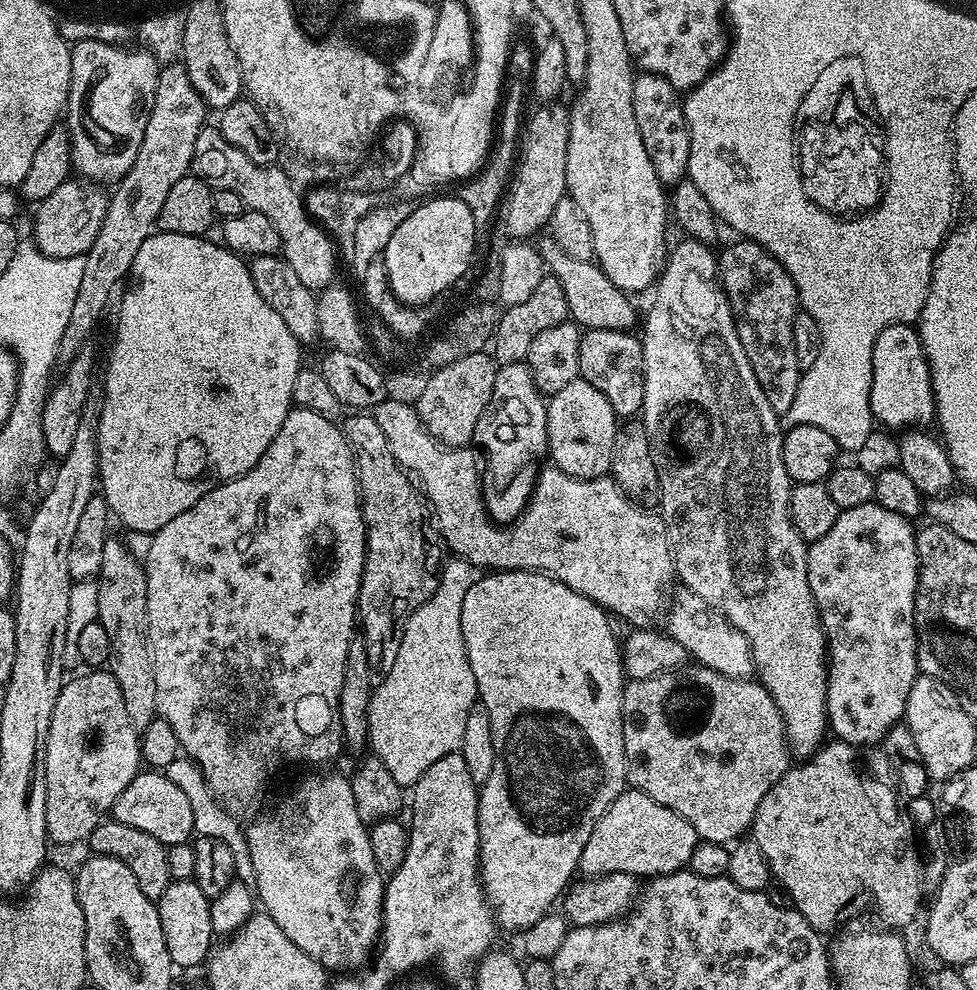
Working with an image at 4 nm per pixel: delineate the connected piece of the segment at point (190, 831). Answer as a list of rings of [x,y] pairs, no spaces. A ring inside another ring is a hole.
[[[141,770],[118,794],[116,805],[110,810],[111,815],[122,826],[134,826],[134,830],[143,830],[158,838],[165,846],[169,844],[187,844],[194,836],[194,817],[190,810],[189,799],[182,794],[181,788],[174,786],[165,773],[160,770]]]

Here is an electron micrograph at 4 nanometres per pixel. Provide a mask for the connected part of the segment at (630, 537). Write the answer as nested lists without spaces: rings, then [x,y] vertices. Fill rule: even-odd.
[[[554,466],[541,467],[536,477],[536,489],[532,491],[523,514],[511,524],[503,525],[490,519],[484,508],[481,475],[479,467],[420,468],[414,472],[422,495],[430,505],[431,515],[432,512],[436,515],[440,536],[448,543],[453,557],[469,560],[480,570],[543,572],[570,586],[570,590],[590,598],[613,617],[629,620],[633,629],[647,629],[655,625],[652,623],[659,616],[661,619],[665,615],[673,591],[672,580],[674,584],[674,565],[668,556],[668,546],[664,544],[666,526],[655,511],[629,500],[615,480],[608,476],[579,480]]]

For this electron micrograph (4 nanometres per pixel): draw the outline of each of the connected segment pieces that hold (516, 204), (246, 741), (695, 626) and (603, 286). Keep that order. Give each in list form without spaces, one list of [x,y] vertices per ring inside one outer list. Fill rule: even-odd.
[[[544,102],[540,109],[523,121],[522,135],[518,143],[518,155],[502,200],[498,216],[504,219],[504,228],[511,239],[524,242],[535,232],[544,232],[554,206],[568,191],[566,182],[566,154],[570,142],[569,109],[560,102]]]
[[[293,407],[289,412],[286,422],[282,422],[282,430],[278,430],[278,434],[274,434],[274,442],[270,442],[270,446],[266,450],[266,454],[262,454],[262,458],[258,458],[258,462],[250,470],[246,470],[246,474],[242,474],[233,480],[226,480],[217,483],[208,489],[202,498],[198,498],[198,502],[194,502],[194,506],[190,506],[190,510],[182,510],[182,514],[178,514],[178,518],[174,518],[171,522],[166,522],[166,526],[162,526],[162,530],[152,533],[153,542],[150,547],[150,554],[142,561],[144,573],[146,574],[146,614],[148,615],[148,644],[152,647],[152,665],[154,666],[154,686],[158,686],[158,706],[156,711],[158,716],[170,724],[174,734],[177,735],[177,742],[182,749],[183,755],[188,757],[200,768],[201,773],[208,784],[208,788],[216,796],[216,799],[223,805],[225,811],[231,814],[239,814],[244,812],[260,795],[264,792],[264,787],[268,784],[268,779],[279,770],[283,764],[324,764],[320,766],[328,766],[332,759],[339,754],[340,748],[344,744],[344,735],[342,734],[342,726],[340,725],[340,691],[342,690],[342,674],[346,670],[346,658],[350,650],[350,642],[354,639],[354,632],[358,624],[358,601],[360,598],[360,583],[362,582],[362,570],[364,569],[364,559],[366,558],[366,530],[364,529],[364,509],[358,491],[358,481],[356,478],[356,466],[352,458],[352,451],[348,445],[348,439],[344,436],[343,427],[339,423],[322,418],[322,414],[314,414],[314,410],[306,410],[305,408]],[[328,524],[328,528],[334,534],[332,542],[332,569],[328,572],[328,580],[308,580],[308,563],[312,560],[312,536],[316,536]]]
[[[681,587],[675,593],[666,612],[666,631],[674,638],[674,642],[682,642],[689,657],[699,667],[718,670],[718,674],[729,676],[735,680],[747,680],[753,675],[752,651],[747,638],[729,624],[721,612],[715,612],[698,594],[689,588]],[[680,591],[680,593],[678,593]],[[676,600],[676,601],[675,601]]]
[[[550,238],[539,241],[538,247],[540,257],[544,260],[545,269],[555,276],[566,294],[569,317],[579,324],[581,329],[609,328],[623,332],[635,329],[635,324],[637,327],[638,316],[636,320],[636,308],[628,301],[631,300],[629,293],[614,286],[614,282],[610,282],[610,278],[601,270],[599,264],[570,258],[570,254],[566,254],[566,250],[562,250],[558,246],[558,242],[554,242]]]

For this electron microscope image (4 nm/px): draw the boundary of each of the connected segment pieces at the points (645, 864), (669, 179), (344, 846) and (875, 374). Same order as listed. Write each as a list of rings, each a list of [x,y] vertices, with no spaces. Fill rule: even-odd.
[[[626,790],[602,814],[600,821],[594,826],[590,840],[586,842],[585,849],[582,850],[579,871],[588,878],[606,874],[630,874],[637,878],[665,876],[671,872],[679,872],[688,868],[690,854],[694,854],[697,843],[698,837],[694,826],[690,826],[690,822],[686,822],[686,818],[682,818],[674,810],[654,802],[654,798],[650,798],[646,794]]]
[[[640,72],[632,81],[632,97],[638,134],[642,134],[646,154],[650,154],[654,174],[658,174],[660,183],[665,186],[679,184],[687,177],[690,162],[690,130],[686,122],[681,93],[664,76]]]
[[[332,770],[321,771],[324,772],[321,776],[306,777],[277,808],[270,809],[265,816],[260,816],[252,825],[247,825],[246,833],[251,861],[254,862],[254,870],[257,871],[256,896],[262,905],[263,911],[267,912],[270,918],[274,918],[274,922],[278,922],[278,926],[282,929],[282,934],[286,934],[286,938],[290,938],[294,942],[294,946],[298,946],[298,950],[310,954],[310,958],[314,958],[326,970],[341,968],[339,970],[341,973],[348,974],[353,970],[363,969],[373,959],[374,949],[380,939],[382,927],[376,921],[376,892],[384,892],[386,880],[376,880],[377,874],[381,871],[380,868],[372,868],[374,850],[370,850],[369,825],[364,824],[358,818],[358,806],[354,806],[354,790],[352,789],[351,779],[347,775],[343,776],[340,772],[328,771]],[[356,872],[360,872],[360,884],[356,884],[356,888],[360,888],[360,892],[356,892],[356,896],[352,896],[352,900],[356,900],[356,904],[352,904],[352,900],[348,900],[348,904],[344,904],[344,896],[340,896],[340,884],[344,884],[344,876],[356,876]]]
[[[910,324],[886,326],[882,334],[874,342],[874,358],[872,359],[872,385],[870,386],[870,406],[872,419],[877,425],[885,424],[888,428],[912,430],[917,426],[928,426],[936,415],[936,403],[932,393],[932,375],[928,369],[928,359],[922,350],[919,331]]]

